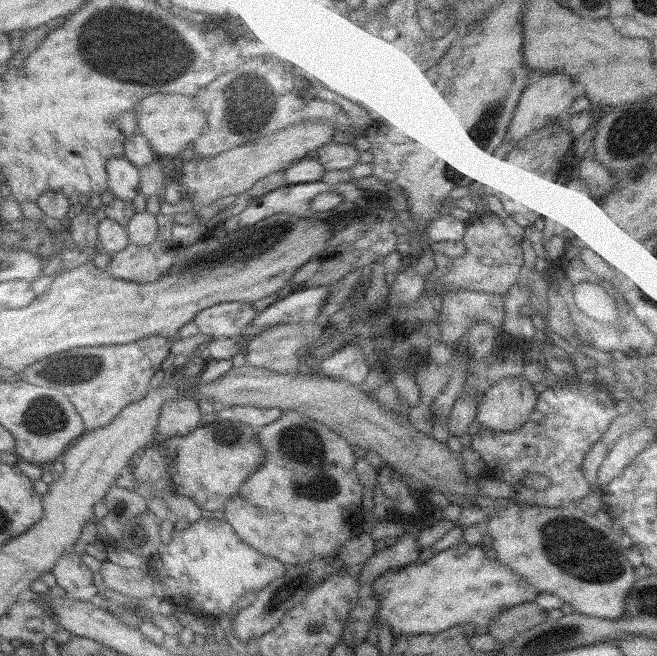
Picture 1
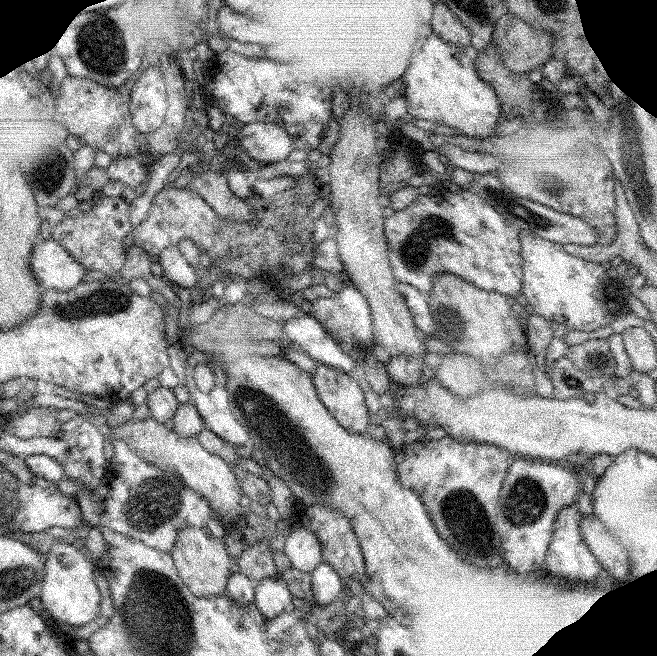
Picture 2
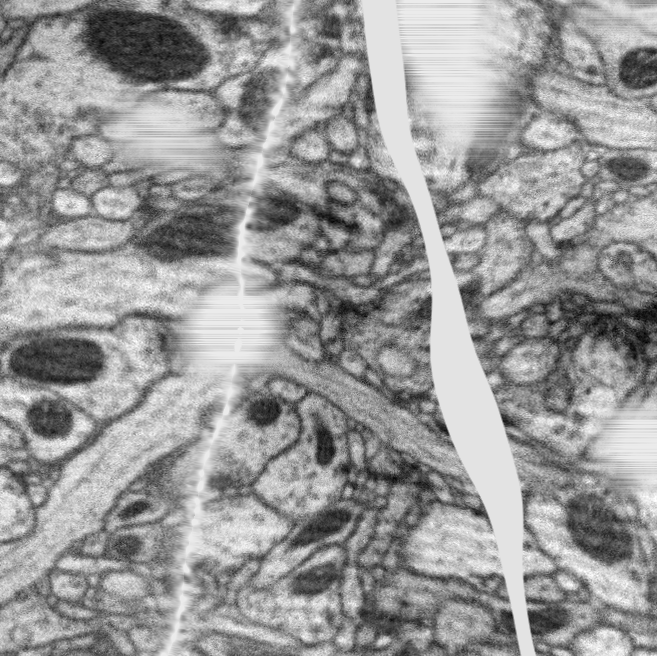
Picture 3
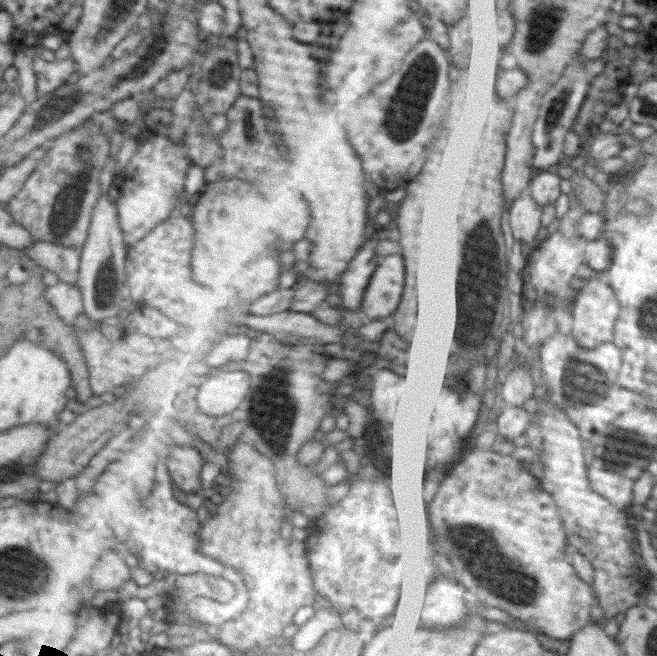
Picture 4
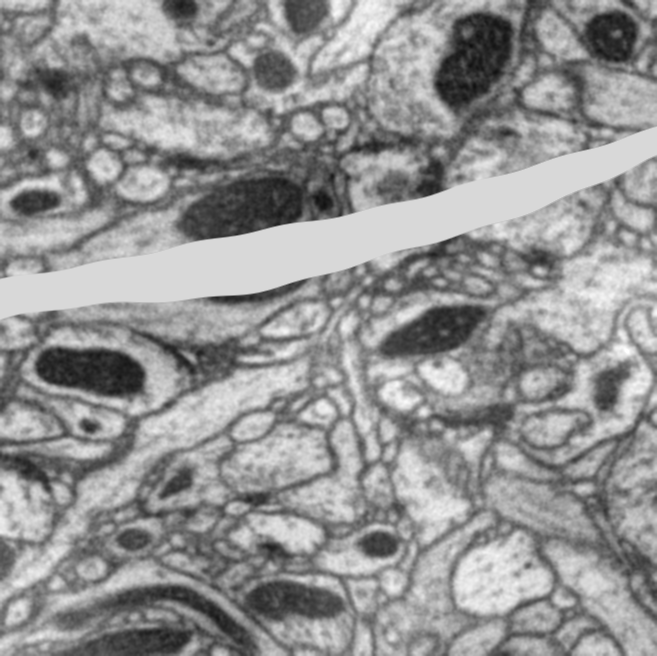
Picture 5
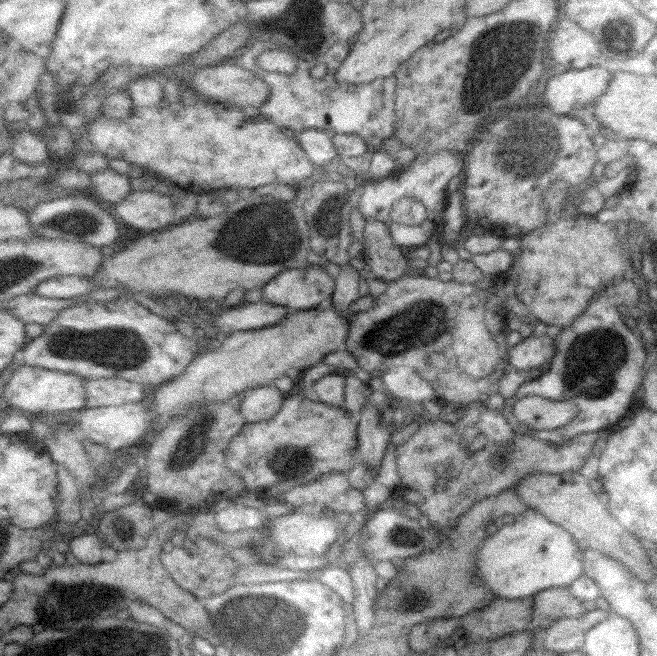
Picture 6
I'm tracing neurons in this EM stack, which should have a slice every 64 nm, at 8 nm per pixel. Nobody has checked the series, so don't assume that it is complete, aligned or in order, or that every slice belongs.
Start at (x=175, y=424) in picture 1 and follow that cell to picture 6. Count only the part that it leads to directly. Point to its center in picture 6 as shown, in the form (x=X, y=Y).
(x=264, y=405)

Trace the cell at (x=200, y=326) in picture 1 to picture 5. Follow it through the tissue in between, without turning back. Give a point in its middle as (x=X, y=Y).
(x=306, y=319)

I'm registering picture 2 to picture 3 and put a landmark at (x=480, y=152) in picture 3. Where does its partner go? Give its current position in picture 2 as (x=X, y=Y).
(x=104, y=303)

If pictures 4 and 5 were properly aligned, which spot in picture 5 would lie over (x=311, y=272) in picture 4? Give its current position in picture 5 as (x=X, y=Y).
(x=294, y=385)

